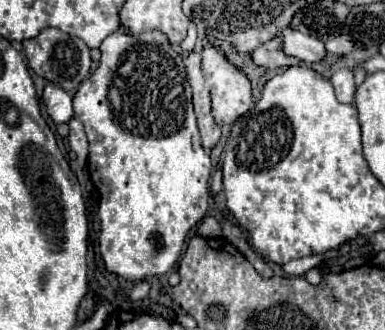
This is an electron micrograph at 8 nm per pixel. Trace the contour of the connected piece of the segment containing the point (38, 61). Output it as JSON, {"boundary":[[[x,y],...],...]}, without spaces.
{"boundary":[[[44,28],[38,36],[22,40],[22,46],[30,68],[48,82],[64,88],[68,94],[74,94],[80,82],[90,76],[90,48],[80,38],[70,36],[58,28]]]}

